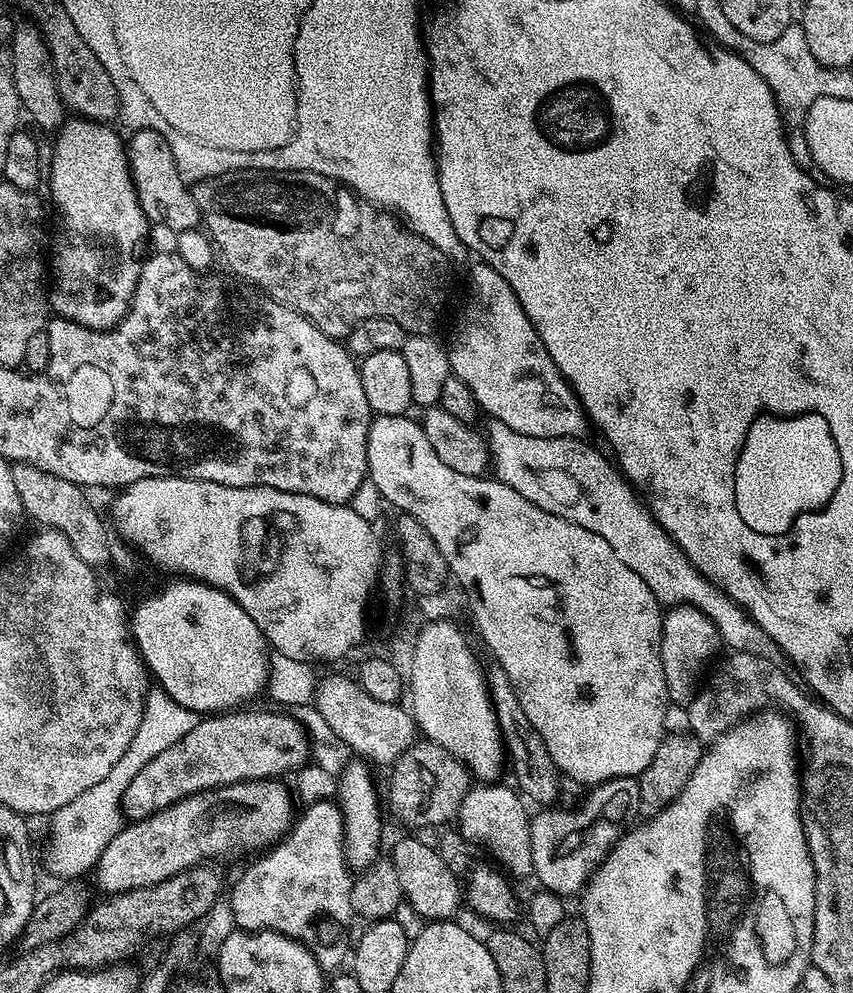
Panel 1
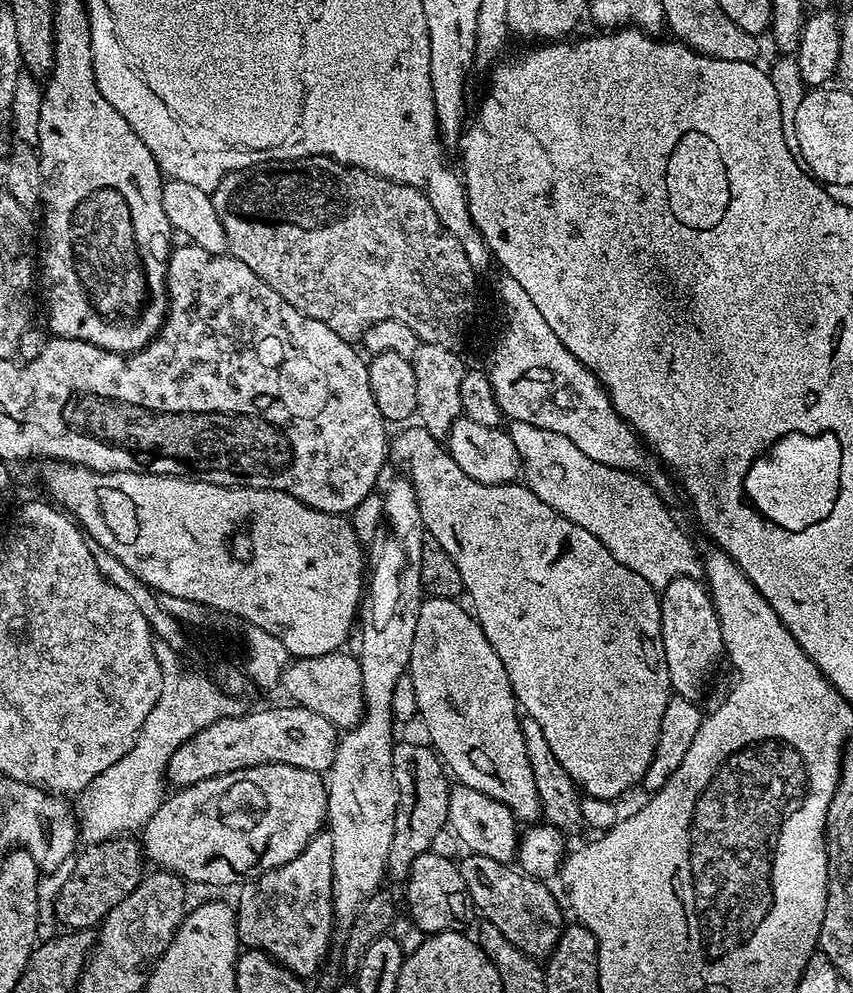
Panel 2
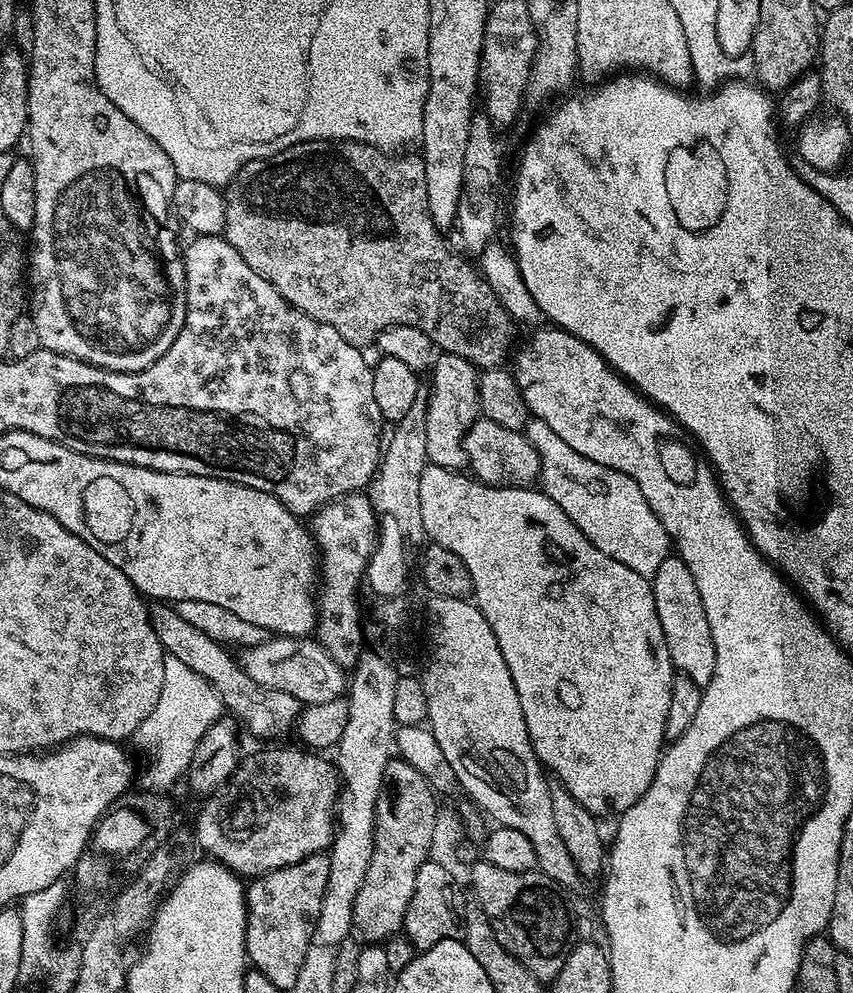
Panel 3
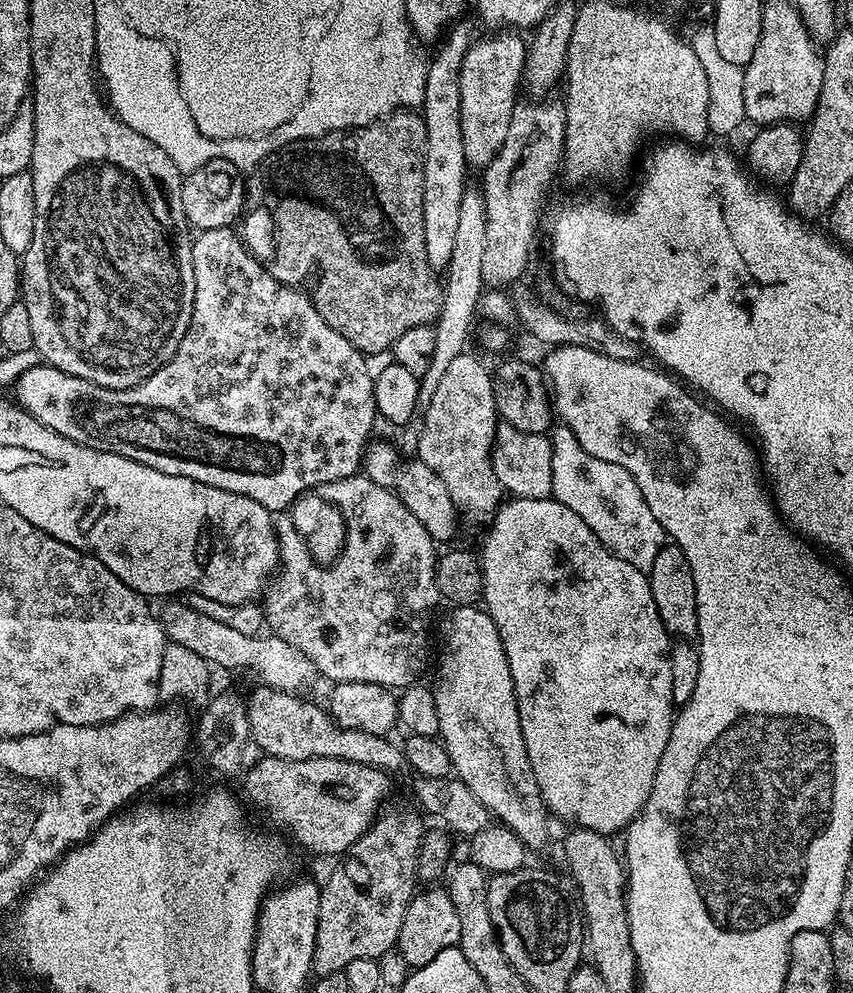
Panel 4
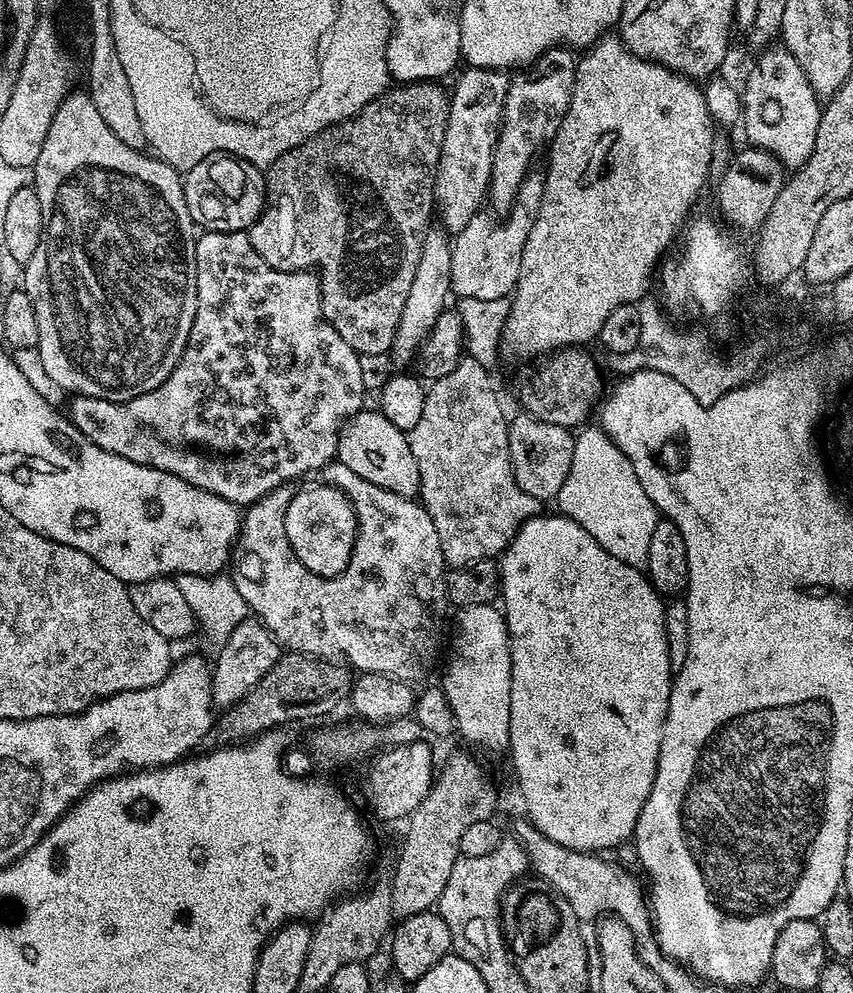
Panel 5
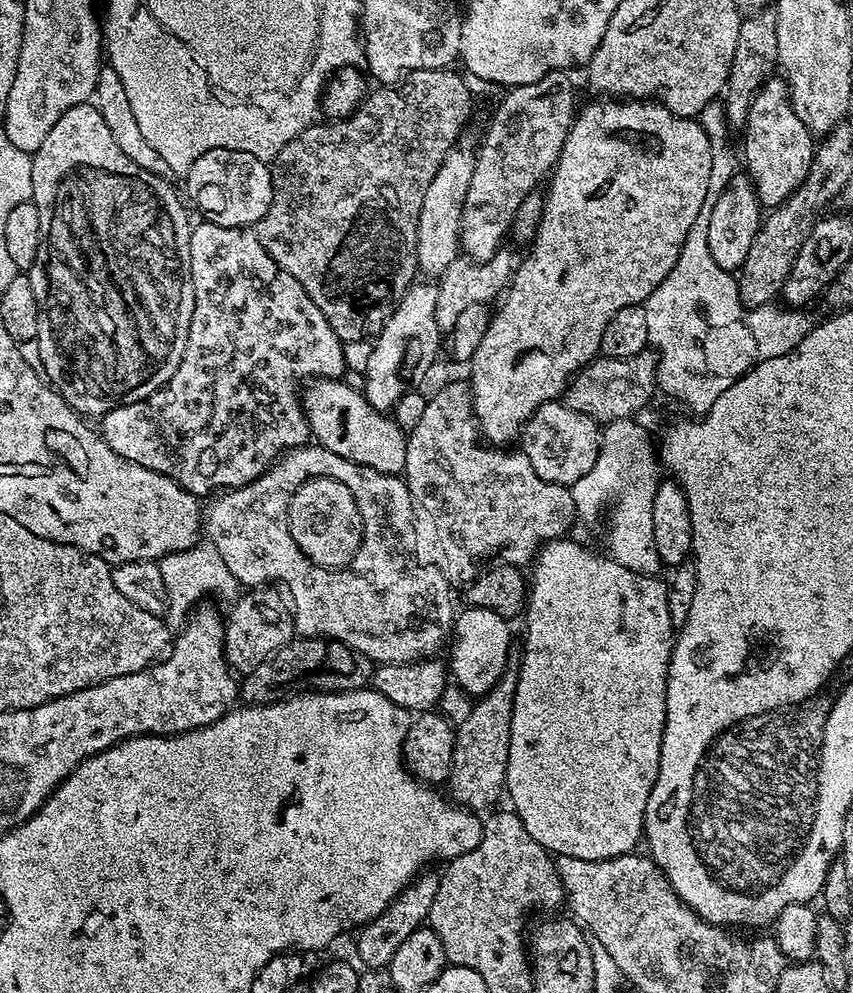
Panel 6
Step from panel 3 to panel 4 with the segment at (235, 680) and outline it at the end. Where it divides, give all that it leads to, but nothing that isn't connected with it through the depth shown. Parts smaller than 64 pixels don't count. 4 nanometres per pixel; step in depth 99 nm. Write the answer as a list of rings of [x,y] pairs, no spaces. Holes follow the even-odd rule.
[[[256,686],[252,693],[247,693],[246,703],[248,705],[248,735],[253,745],[261,748],[264,756],[274,758],[286,758],[287,760],[309,760],[310,758],[338,758],[339,760],[353,760],[362,766],[379,768],[388,772],[389,775],[410,774],[411,768],[407,758],[404,757],[403,747],[395,744],[388,736],[375,736],[366,734],[362,730],[343,728],[334,722],[334,718],[328,712],[327,707],[311,704],[300,694],[283,692],[277,688],[267,686]]]

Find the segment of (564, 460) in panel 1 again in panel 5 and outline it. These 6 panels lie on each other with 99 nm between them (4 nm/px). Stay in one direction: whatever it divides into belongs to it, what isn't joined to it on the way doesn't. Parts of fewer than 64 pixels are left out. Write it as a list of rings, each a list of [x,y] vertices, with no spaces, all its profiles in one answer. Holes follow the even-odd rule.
[[[584,426],[574,436],[574,458],[570,466],[570,474],[566,474],[566,482],[562,482],[562,490],[554,497],[555,503],[560,503],[559,511],[569,516],[602,550],[614,554],[622,562],[643,569],[650,554],[650,537],[654,535],[654,526],[658,513],[654,502],[642,490],[642,482],[638,482],[638,474],[634,474],[634,466],[622,454],[622,450],[604,433],[599,426]]]

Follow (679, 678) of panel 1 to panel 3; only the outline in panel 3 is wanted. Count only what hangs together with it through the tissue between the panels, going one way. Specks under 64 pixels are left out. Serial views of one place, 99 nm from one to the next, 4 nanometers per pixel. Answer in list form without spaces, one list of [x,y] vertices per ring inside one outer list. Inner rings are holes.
[[[669,554],[650,579],[658,622],[662,622],[662,634],[666,634],[666,650],[670,650],[672,667],[703,690],[710,678],[714,678],[714,638],[710,634],[710,622],[706,622],[706,610],[702,610],[698,585],[690,575],[690,566],[686,566],[680,556]]]

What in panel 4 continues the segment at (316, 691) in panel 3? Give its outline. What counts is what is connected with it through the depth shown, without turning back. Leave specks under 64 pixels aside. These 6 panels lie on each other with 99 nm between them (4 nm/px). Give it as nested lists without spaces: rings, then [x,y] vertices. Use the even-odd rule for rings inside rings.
[[[168,602],[164,609],[159,609],[158,619],[164,625],[165,637],[171,643],[178,646],[184,646],[187,650],[192,650],[194,653],[206,661],[209,665],[220,668],[245,668],[248,672],[256,672],[256,676],[261,685],[269,688],[277,688],[283,692],[293,694],[303,693],[303,688],[311,686],[315,680],[318,680],[318,673],[314,662],[310,662],[310,658],[306,658],[306,654],[302,654],[302,650],[294,650],[294,646],[290,646],[290,642],[286,642],[282,638],[271,634],[257,634],[255,636],[247,636],[239,630],[234,630],[234,626],[226,626],[226,622],[218,622],[214,618],[210,618],[206,614],[202,614],[198,610],[192,608],[191,603],[172,604],[176,602]]]

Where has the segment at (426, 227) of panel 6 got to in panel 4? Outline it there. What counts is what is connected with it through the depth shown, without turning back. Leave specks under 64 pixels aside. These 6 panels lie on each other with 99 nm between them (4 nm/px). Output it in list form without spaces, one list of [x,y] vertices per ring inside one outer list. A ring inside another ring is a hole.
[[[496,30],[485,40],[477,39],[469,48],[462,62],[460,85],[462,86],[462,146],[466,150],[466,162],[469,169],[483,170],[498,154],[502,142],[506,142],[506,134],[510,134],[510,118],[514,114],[514,106],[518,102],[516,91],[521,91],[524,75],[524,59],[528,53],[526,40],[516,30]]]

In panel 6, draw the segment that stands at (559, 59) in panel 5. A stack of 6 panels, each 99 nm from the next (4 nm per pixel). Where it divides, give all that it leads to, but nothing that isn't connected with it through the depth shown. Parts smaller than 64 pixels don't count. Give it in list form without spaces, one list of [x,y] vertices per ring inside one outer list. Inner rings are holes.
[[[564,70],[551,72],[538,78],[538,82],[509,87],[505,91],[508,93],[501,98],[500,105],[484,132],[484,141],[481,142],[480,148],[475,149],[474,174],[470,174],[470,190],[466,190],[464,199],[460,251],[469,261],[483,262],[501,251],[503,244],[500,243],[503,242],[504,236],[506,240],[509,235],[514,214],[518,214],[518,206],[522,206],[530,193],[541,187],[542,181],[555,168],[564,149],[568,129],[571,128],[578,111],[576,96],[572,93],[572,80],[568,76],[571,75]]]

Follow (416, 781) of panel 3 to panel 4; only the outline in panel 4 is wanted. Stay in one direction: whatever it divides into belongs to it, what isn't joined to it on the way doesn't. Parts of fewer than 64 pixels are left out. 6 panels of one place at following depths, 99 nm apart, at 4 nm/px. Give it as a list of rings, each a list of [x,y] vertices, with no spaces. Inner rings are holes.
[[[408,808],[381,811],[366,834],[339,857],[340,865],[329,874],[328,881],[323,881],[312,959],[312,971],[317,977],[342,972],[354,958],[378,960],[395,949],[402,918],[406,918],[406,910],[418,891],[416,859],[426,827],[425,817],[416,812]]]

